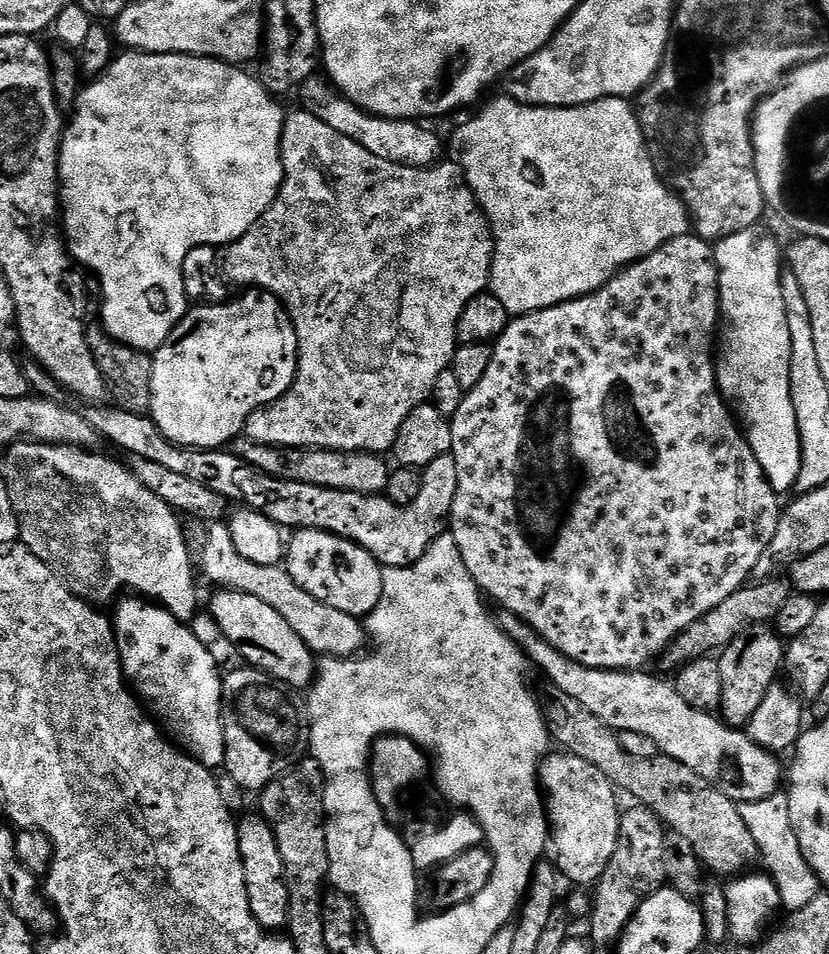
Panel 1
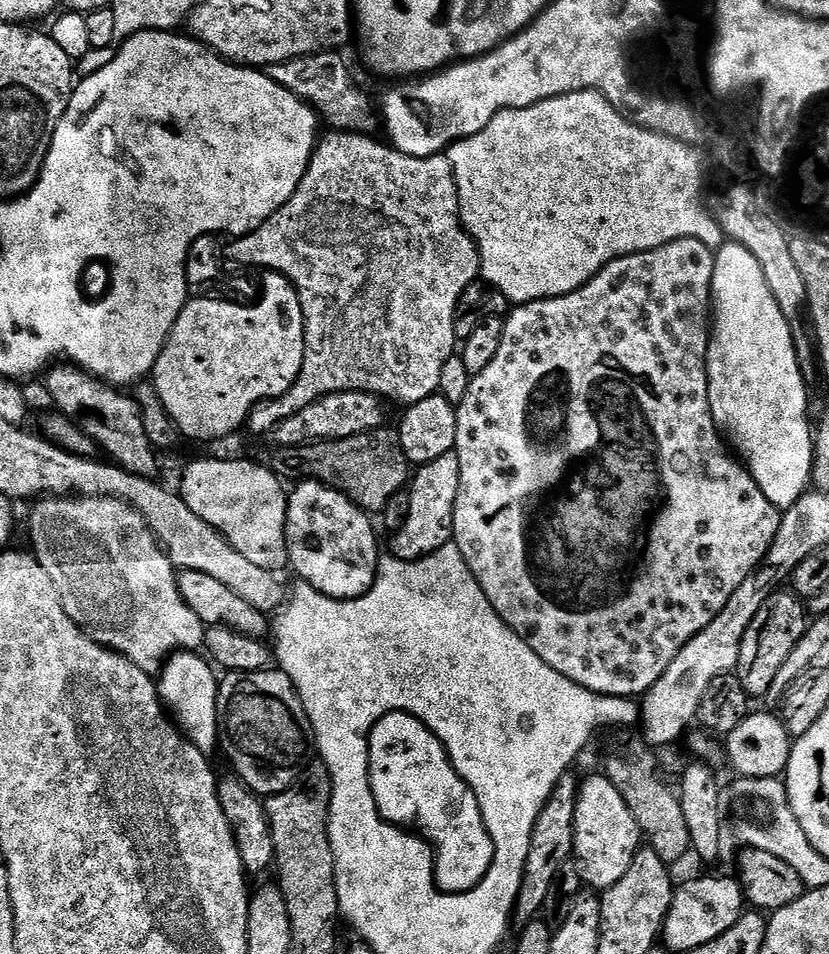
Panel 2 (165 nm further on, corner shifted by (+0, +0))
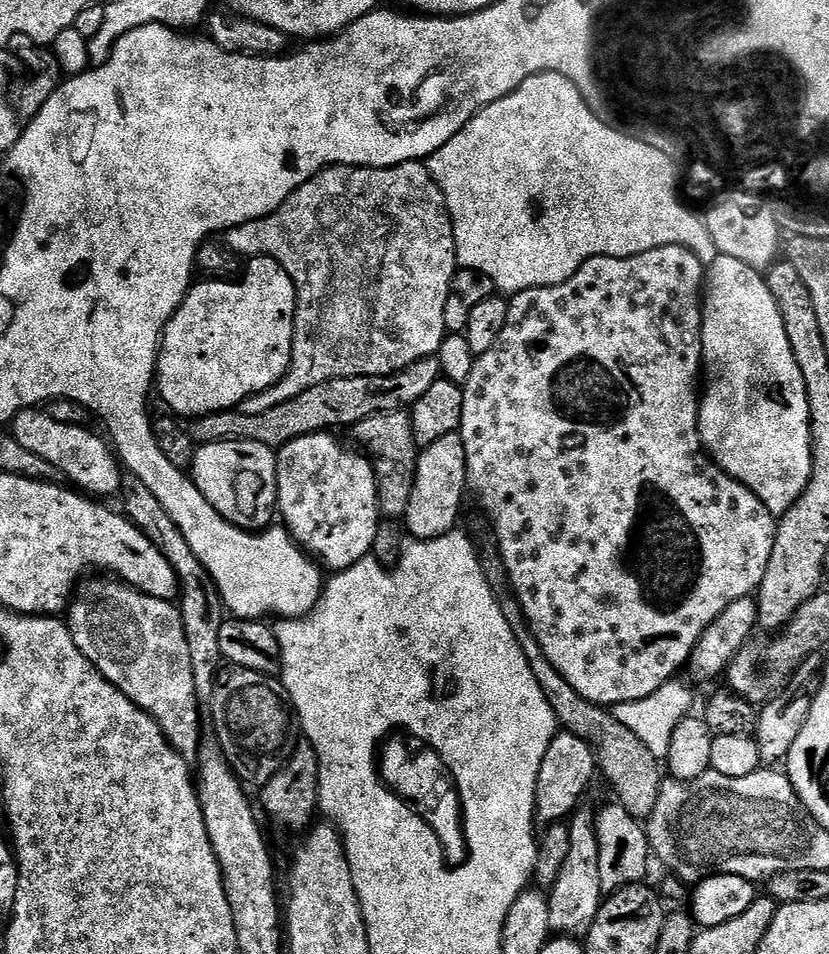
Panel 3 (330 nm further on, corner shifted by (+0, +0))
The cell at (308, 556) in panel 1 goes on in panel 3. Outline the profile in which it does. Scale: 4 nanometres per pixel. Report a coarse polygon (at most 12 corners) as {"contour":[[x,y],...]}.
{"contour":[[331,431],[276,452],[279,519],[332,574],[370,555],[372,461]]}

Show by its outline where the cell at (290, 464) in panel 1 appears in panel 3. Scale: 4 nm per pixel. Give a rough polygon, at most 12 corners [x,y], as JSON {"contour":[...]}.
{"contour":[[374,414],[351,443],[372,461],[381,513],[403,517],[418,455],[411,415]]}

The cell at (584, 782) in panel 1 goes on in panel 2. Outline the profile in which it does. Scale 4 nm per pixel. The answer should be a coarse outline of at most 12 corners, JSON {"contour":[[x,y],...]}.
{"contour":[[603,774],[576,789],[572,847],[581,881],[613,888],[640,827]]}

